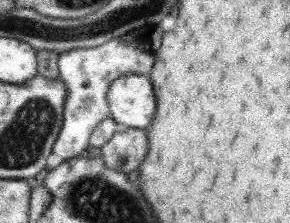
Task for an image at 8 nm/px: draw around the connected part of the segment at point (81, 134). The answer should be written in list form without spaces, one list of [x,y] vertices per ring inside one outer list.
[[[157,25],[143,26],[99,46],[71,49],[59,54],[58,79],[67,90],[67,99],[63,103],[62,124],[51,150],[53,155],[62,160],[69,160],[88,151],[91,132],[110,115],[105,99],[107,89],[115,79],[123,75],[148,76],[155,60],[155,52],[160,47],[162,33],[162,29]]]

